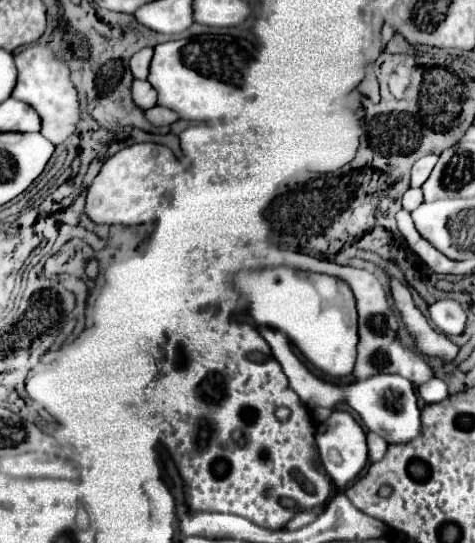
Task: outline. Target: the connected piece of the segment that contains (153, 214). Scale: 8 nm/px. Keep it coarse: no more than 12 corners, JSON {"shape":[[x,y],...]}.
{"shape":[[167,146],[103,164],[85,212],[97,224],[155,222],[183,166]]}

